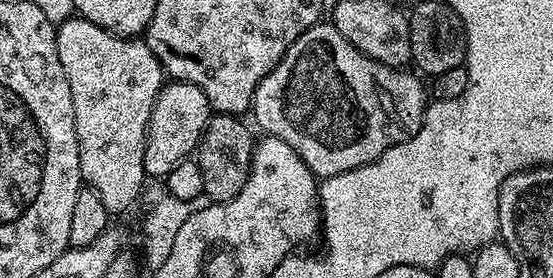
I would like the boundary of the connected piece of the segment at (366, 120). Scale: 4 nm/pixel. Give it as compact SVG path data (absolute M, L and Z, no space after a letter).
M319 21L290 46L276 69L260 81L254 94L252 116L266 130L263 132L267 136L292 145L310 172L319 180L324 180L376 161L380 153L392 149L392 145L400 145L400 141L408 141L408 137L422 128L428 91L422 88L421 81L413 70L372 61L372 57L360 53L352 41L342 36L333 22Z

